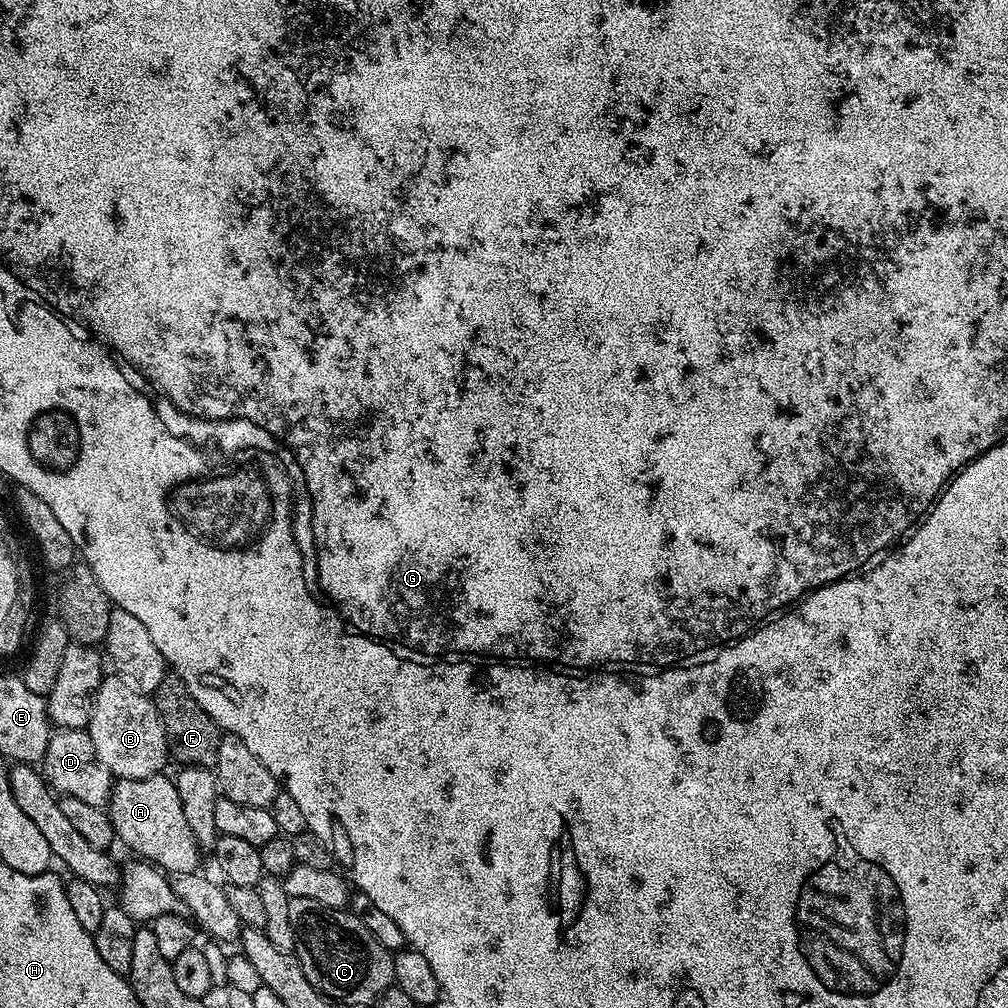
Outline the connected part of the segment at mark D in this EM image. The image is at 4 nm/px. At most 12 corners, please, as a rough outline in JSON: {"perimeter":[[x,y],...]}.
{"perimeter":[[83,728],[51,733],[48,787],[104,808],[113,774]]}

